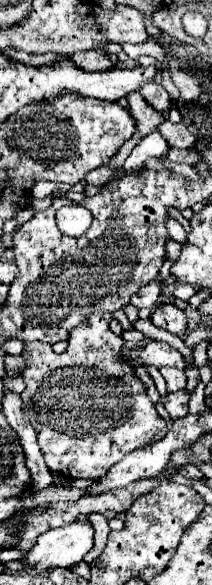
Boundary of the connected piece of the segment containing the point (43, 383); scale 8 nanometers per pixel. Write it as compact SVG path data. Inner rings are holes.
M100 310L94 312L86 322L78 324L68 338L68 350L56 354L46 342L30 342L24 348L28 368L22 372L26 390L22 392L24 414L38 434L40 450L50 470L62 472L70 479L98 480L104 476L114 462L124 458L128 452L148 446L166 436L166 420L156 412L154 404L146 396L146 386L134 378L134 370L122 362L124 340L110 330L112 314Z

